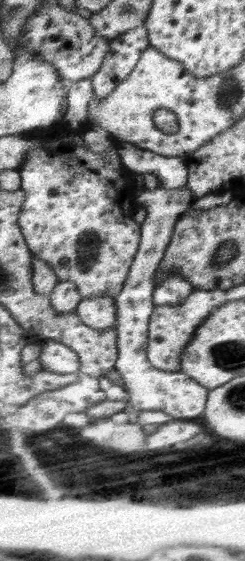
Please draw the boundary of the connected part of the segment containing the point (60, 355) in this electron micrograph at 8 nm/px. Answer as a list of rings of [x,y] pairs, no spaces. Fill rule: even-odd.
[[[48,339],[39,342],[40,354],[39,363],[43,371],[54,371],[55,373],[78,372],[79,356],[71,347],[66,347],[62,343]]]

